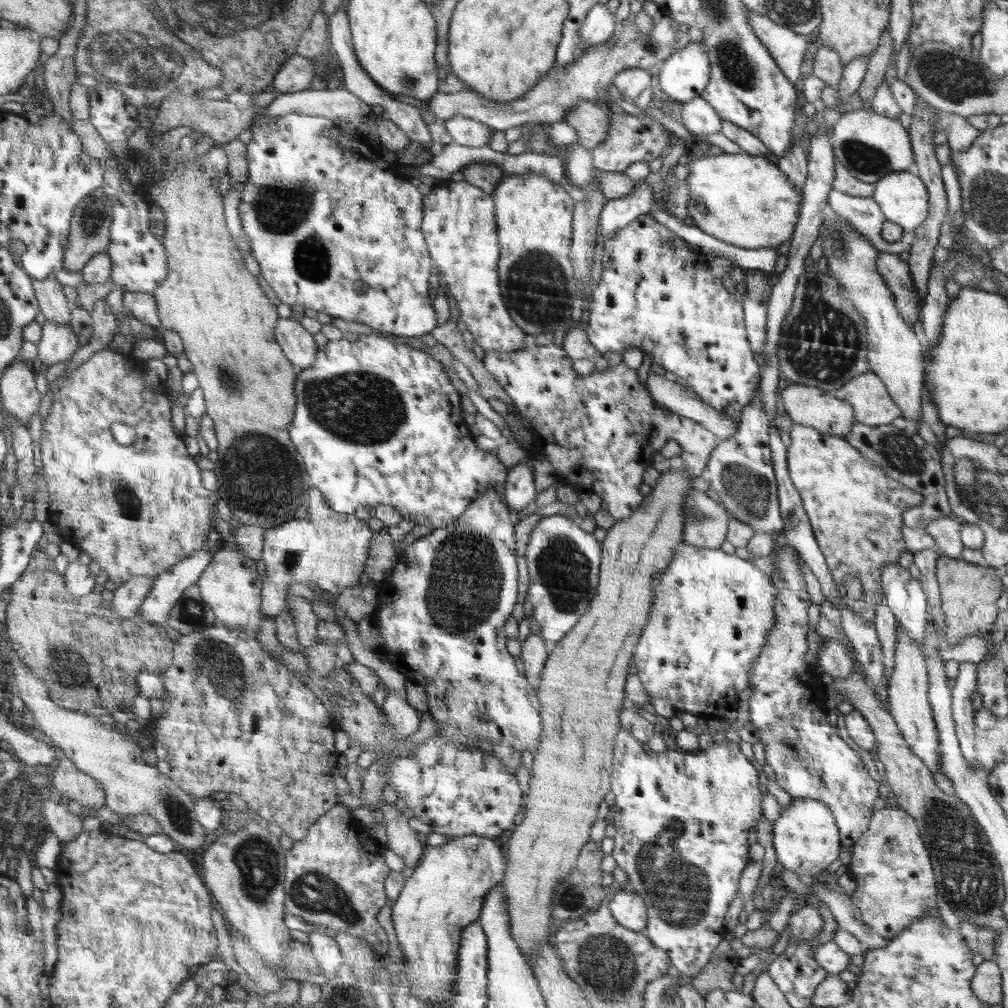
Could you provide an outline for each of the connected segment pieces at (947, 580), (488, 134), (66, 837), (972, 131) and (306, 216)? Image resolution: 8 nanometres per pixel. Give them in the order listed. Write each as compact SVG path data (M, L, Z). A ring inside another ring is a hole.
M942 555L936 564L936 579L945 614L945 646L954 647L965 636L978 636L992 630L996 620L994 604L1002 597L1002 582L994 568L988 564L970 564L963 559L954 560Z
M452 116L446 120L445 126L455 144L477 148L489 146L490 139L496 132L486 124L464 116Z
M54 802L54 808L46 804L46 819L51 824L51 830L62 840L63 844L70 844L80 837L84 831L83 818L70 813L66 802Z
M951 113L938 118L938 131L946 131L947 143L952 152L966 152L981 134L981 131L968 124L966 119L966 117Z
M291 113L280 116L269 122L265 116L256 115L248 132L252 132L252 139L244 145L245 181L242 189L241 216L242 228L250 240L252 254L261 268L261 278L279 303L294 306L298 304L304 308L312 308L342 320L366 324L374 329L402 336L422 336L436 328L436 314L428 300L428 278L432 274L432 262L424 236L420 232L422 222L422 196L408 178L398 176L392 166L384 159L376 156L376 151L368 152L365 142L358 142L350 138L350 134L336 134L332 120L315 115L300 115ZM348 140L348 144L310 144L310 142L336 142Z

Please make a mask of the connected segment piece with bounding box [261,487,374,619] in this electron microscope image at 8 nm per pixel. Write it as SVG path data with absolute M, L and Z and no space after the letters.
M313 487L308 490L306 518L290 520L265 531L261 560L266 563L266 572L261 576L261 610L266 619L273 619L284 611L290 585L316 586L322 591L329 591L337 599L342 590L356 586L365 572L374 531L367 520L330 508L319 492Z

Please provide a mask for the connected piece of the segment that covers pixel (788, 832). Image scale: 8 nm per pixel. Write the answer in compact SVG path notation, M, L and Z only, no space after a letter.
M792 799L788 807L782 808L780 817L774 821L772 832L777 861L786 870L791 870L804 879L826 870L840 854L836 818L829 805L820 800Z

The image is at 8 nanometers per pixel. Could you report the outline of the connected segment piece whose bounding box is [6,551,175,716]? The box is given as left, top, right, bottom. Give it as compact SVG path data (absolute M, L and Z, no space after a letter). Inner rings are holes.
M44 551L34 554L31 568L11 590L6 628L9 639L13 641L12 647L20 654L24 664L28 664L46 684L51 700L70 711L102 716L128 708L131 713L135 699L142 695L139 688L142 671L148 669L153 673L163 673L175 664L175 641L168 636L166 624L148 624L140 614L132 619L120 617L111 608L110 602L96 592L82 599L77 598L67 588L65 576L56 571L54 560L50 560ZM148 632L150 656L144 656Z

